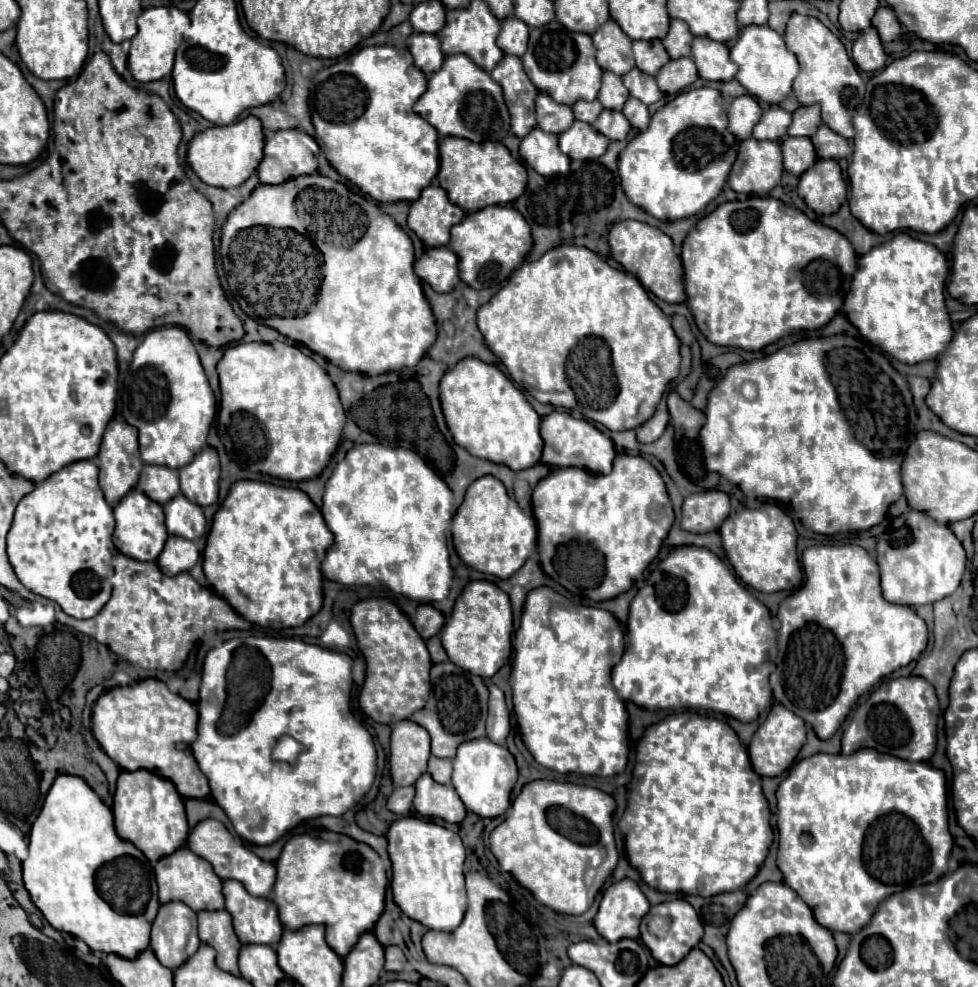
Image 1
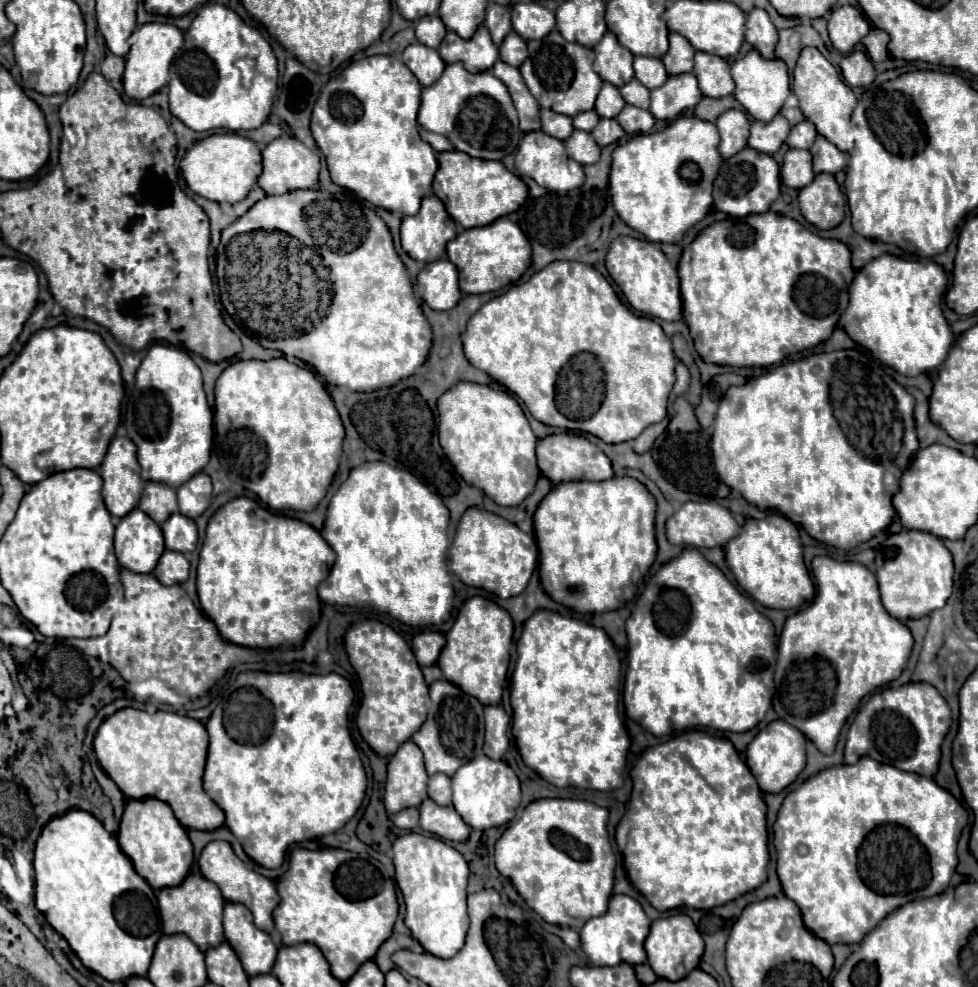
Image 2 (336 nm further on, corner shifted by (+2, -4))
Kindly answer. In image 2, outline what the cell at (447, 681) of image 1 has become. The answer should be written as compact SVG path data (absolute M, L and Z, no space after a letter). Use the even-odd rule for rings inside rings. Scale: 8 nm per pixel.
M446 679L434 681L430 685L432 707L428 711L426 723L412 735L412 741L422 749L428 775L446 773L448 777L456 769L468 763L472 757L482 753L484 745L484 705L476 697L468 697L460 687L452 685Z

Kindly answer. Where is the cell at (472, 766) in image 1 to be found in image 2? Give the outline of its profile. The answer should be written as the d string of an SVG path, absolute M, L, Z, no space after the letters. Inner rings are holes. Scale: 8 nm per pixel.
M478 755L452 775L452 805L472 829L490 829L506 825L514 819L520 805L520 781L506 761L492 761Z

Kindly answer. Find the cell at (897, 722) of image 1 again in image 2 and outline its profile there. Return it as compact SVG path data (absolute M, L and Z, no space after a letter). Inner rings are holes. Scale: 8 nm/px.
M906 683L898 689L882 689L874 693L868 703L856 713L854 723L848 731L846 737L846 747L844 747L844 763L856 763L858 757L872 757L880 763L892 765L902 771L918 773L924 777L932 777L938 769L940 761L940 745L944 741L944 735L950 729L950 707L942 699L942 695L932 687L930 683Z

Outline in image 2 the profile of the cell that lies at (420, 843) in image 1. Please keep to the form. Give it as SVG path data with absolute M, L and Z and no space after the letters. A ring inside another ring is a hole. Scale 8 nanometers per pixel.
M406 833L394 841L396 883L406 903L406 927L420 945L442 959L456 955L466 939L466 883L468 863L464 857L444 841L420 833Z

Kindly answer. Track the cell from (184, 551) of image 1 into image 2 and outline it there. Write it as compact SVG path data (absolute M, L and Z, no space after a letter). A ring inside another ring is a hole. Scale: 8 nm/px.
M164 551L156 565L156 573L152 575L164 585L176 585L188 579L188 571L190 571L190 563L182 553Z

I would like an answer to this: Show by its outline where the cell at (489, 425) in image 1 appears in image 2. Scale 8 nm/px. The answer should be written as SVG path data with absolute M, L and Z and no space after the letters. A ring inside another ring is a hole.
M460 381L454 387L450 387L440 399L438 399L438 439L446 457L456 467L456 471L468 481L470 485L482 489L490 499L494 499L498 505L520 505L532 491L540 477L540 469L536 465L536 435L530 429L530 423L518 405L518 401L510 393L492 389L490 385Z

